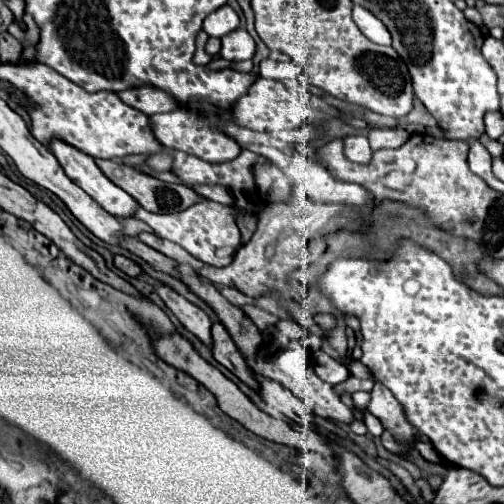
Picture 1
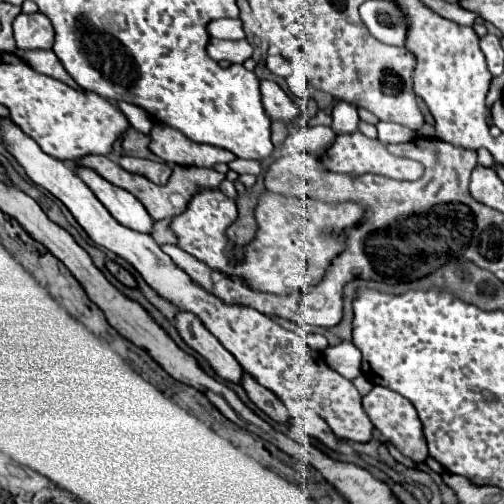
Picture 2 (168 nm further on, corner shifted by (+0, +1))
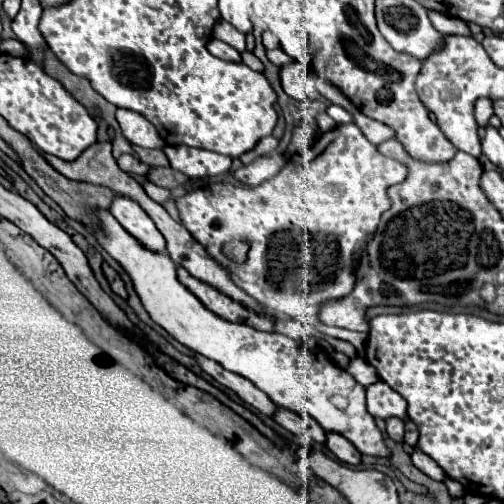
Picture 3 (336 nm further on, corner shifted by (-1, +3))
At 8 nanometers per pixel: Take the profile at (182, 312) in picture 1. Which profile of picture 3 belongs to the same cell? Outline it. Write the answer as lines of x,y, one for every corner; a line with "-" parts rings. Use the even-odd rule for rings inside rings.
196,354
196,360
200,362
200,368
202,368
208,376
212,376
218,384
222,384
222,386
230,388
232,392
236,392
246,404
254,406
254,408
260,410
262,414
268,414
270,418
274,416
276,406
270,402
270,398
268,398
262,390
258,390
256,386
248,384
246,378
240,378
238,374
232,374
232,372
224,370
222,366
216,366
216,362
212,362
210,358
200,358
200,354

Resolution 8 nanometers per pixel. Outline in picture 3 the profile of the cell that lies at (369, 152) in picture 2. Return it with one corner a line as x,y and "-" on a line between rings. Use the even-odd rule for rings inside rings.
356,124
336,126
336,128
330,130
328,134
330,134
330,136
322,136
322,138
318,140
318,148
312,148
312,150
308,150
308,152
304,154
304,158
306,158
304,162
296,162
296,160
288,162
274,178
262,182
262,184
256,186
256,188
240,186
240,184
226,184
226,182
210,184
210,186
206,186
206,188
192,190
192,192
184,194
182,198
178,198
178,200
176,200
176,208
178,208
178,214
180,214
180,222
188,228
188,232
208,250
208,254
210,254
220,266
228,268
228,272
232,274
232,280
236,280
236,286
240,286
240,288
242,288
244,292
248,292
254,300
258,300
268,312
272,312
272,314
276,314
276,316
294,318
294,320
298,320
300,324
310,326
310,328
316,328
316,330
322,332
322,334
328,334
328,336
346,340
346,342
350,342
350,344
358,350
358,354
362,354
362,358
364,358
364,342
366,342
368,334
362,334
362,332
348,332
348,330
344,330
344,328
330,328
330,326
324,326
324,324
318,320
318,314
320,314
320,306
324,306
328,300
340,300
340,298
348,296
348,294
354,290
354,284
358,282
358,270
360,270
360,268
358,268
358,258
360,258
360,264
362,264
362,258
366,256
366,246
368,246
368,242
370,242
370,240
374,238
374,234
376,234
376,228
378,228
378,222
380,222
382,212
386,212
386,210
392,206
392,204
390,204
390,198
388,198
388,188
394,186
394,184
400,184
400,182
406,178
408,170
406,170
398,160
388,158
388,156
382,156
382,154
378,152
378,148
376,148
372,142
368,142
368,138
360,132
360,128
358,128
-
294,236
296,236
296,268
294,268
-
232,240
248,242
250,250
248,250
248,260
246,260
244,264
230,262
230,260
224,256
222,246
224,246
226,242
232,242

